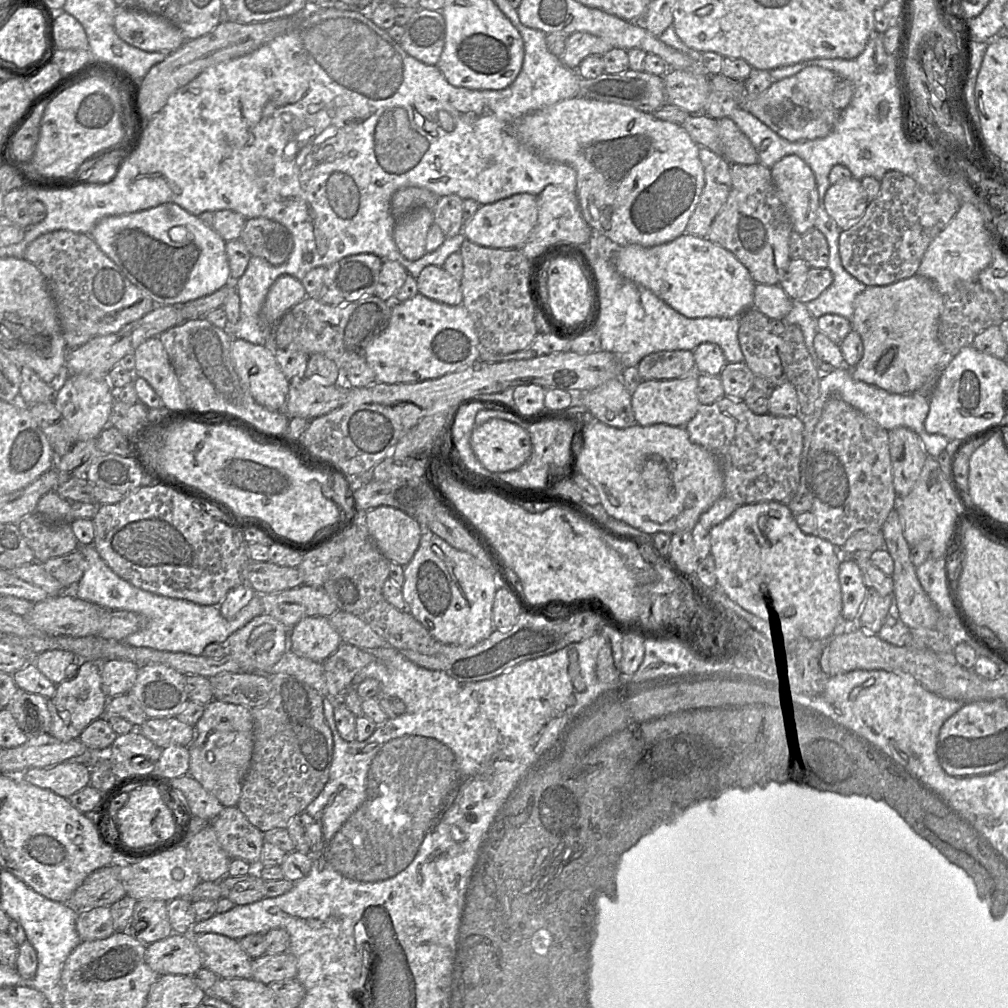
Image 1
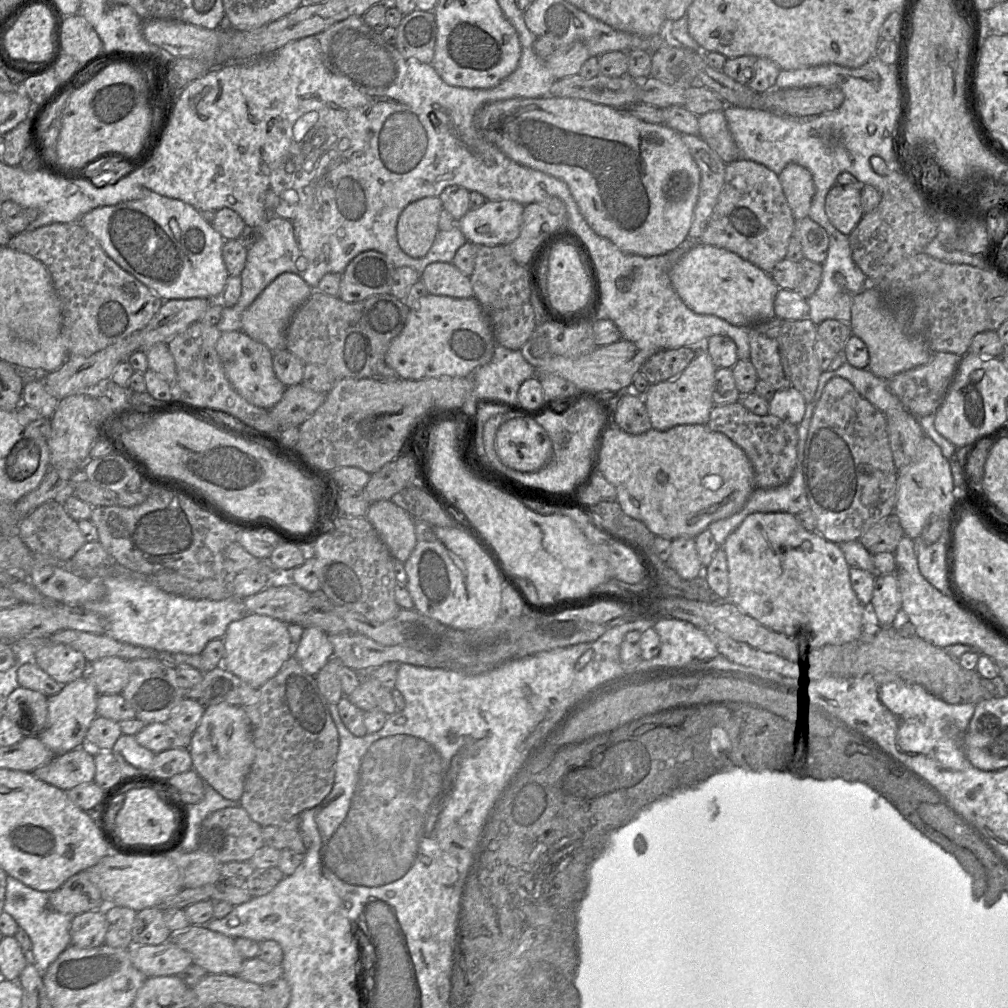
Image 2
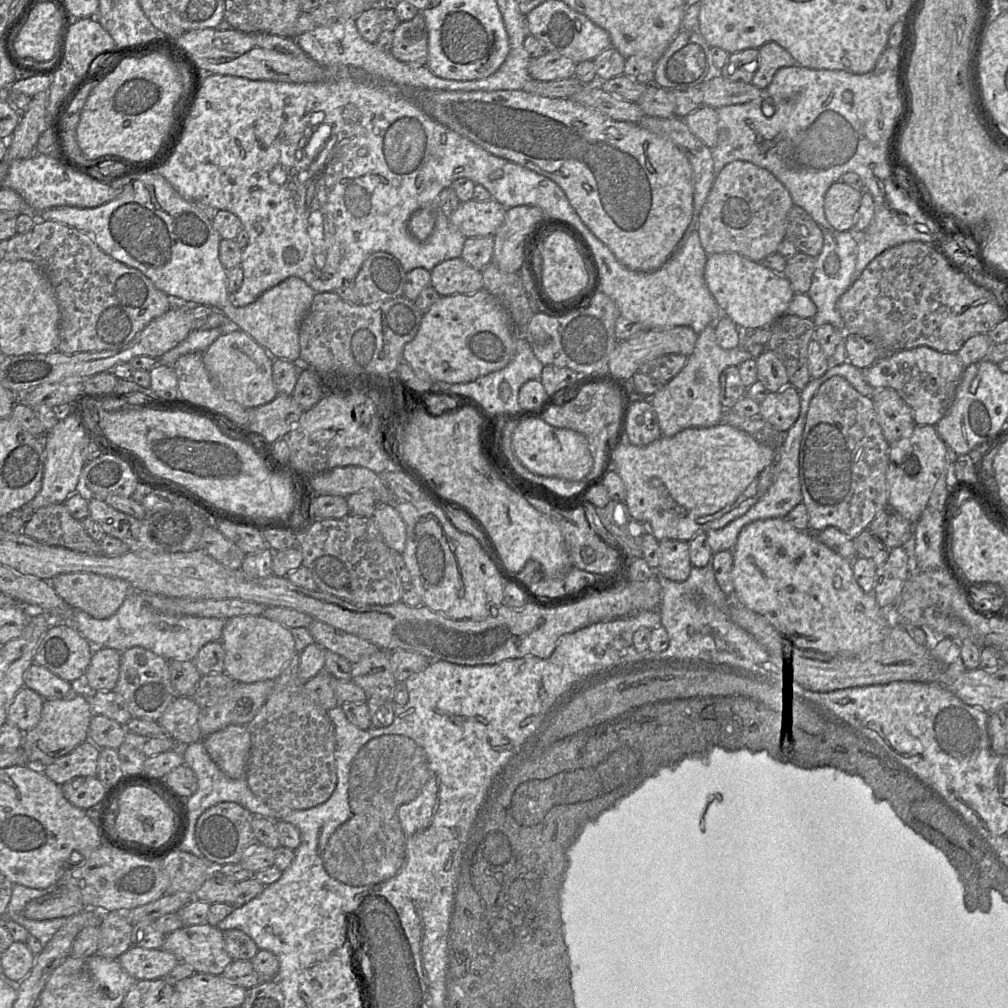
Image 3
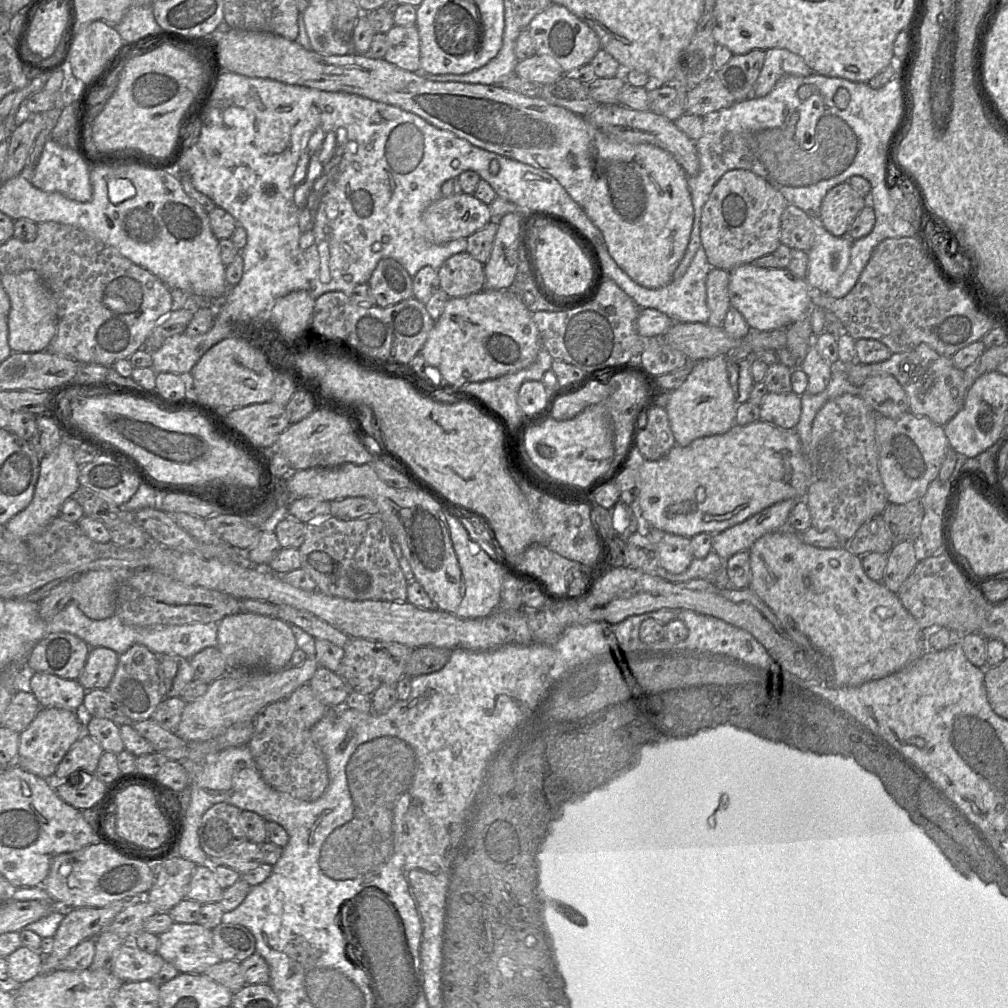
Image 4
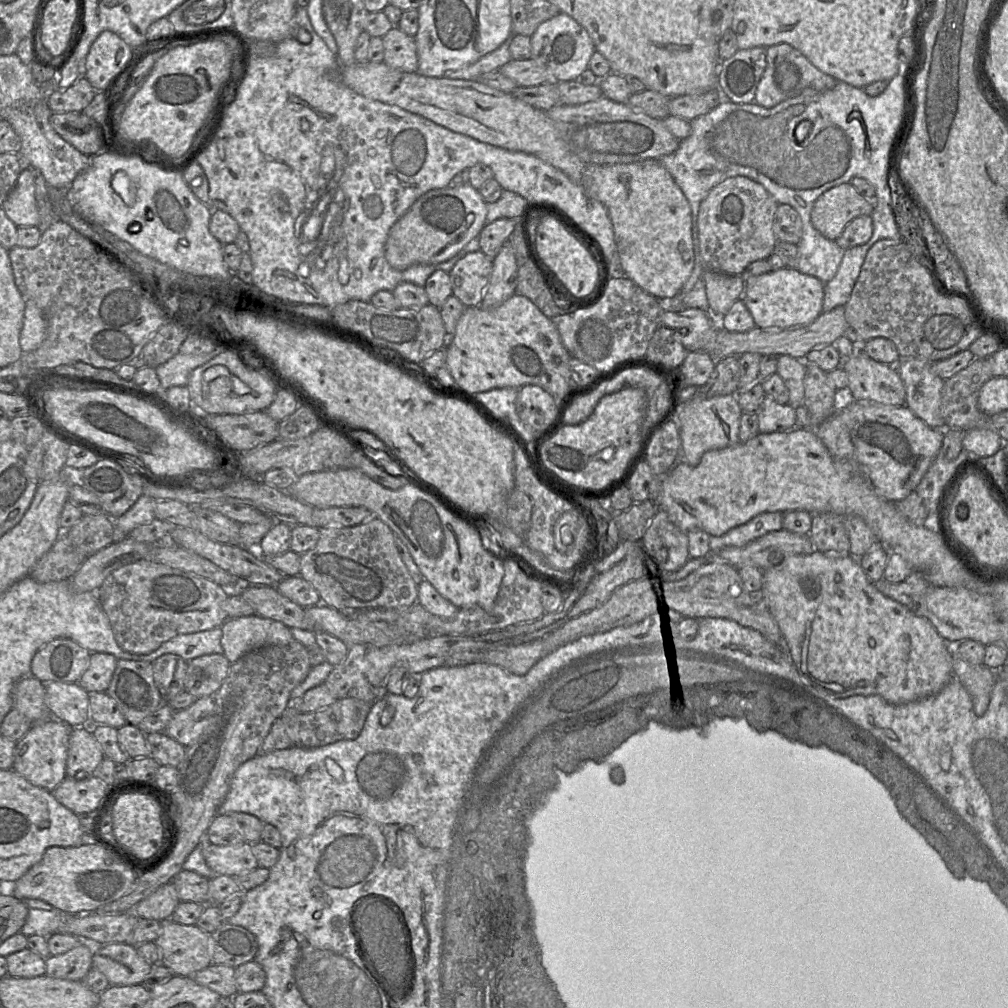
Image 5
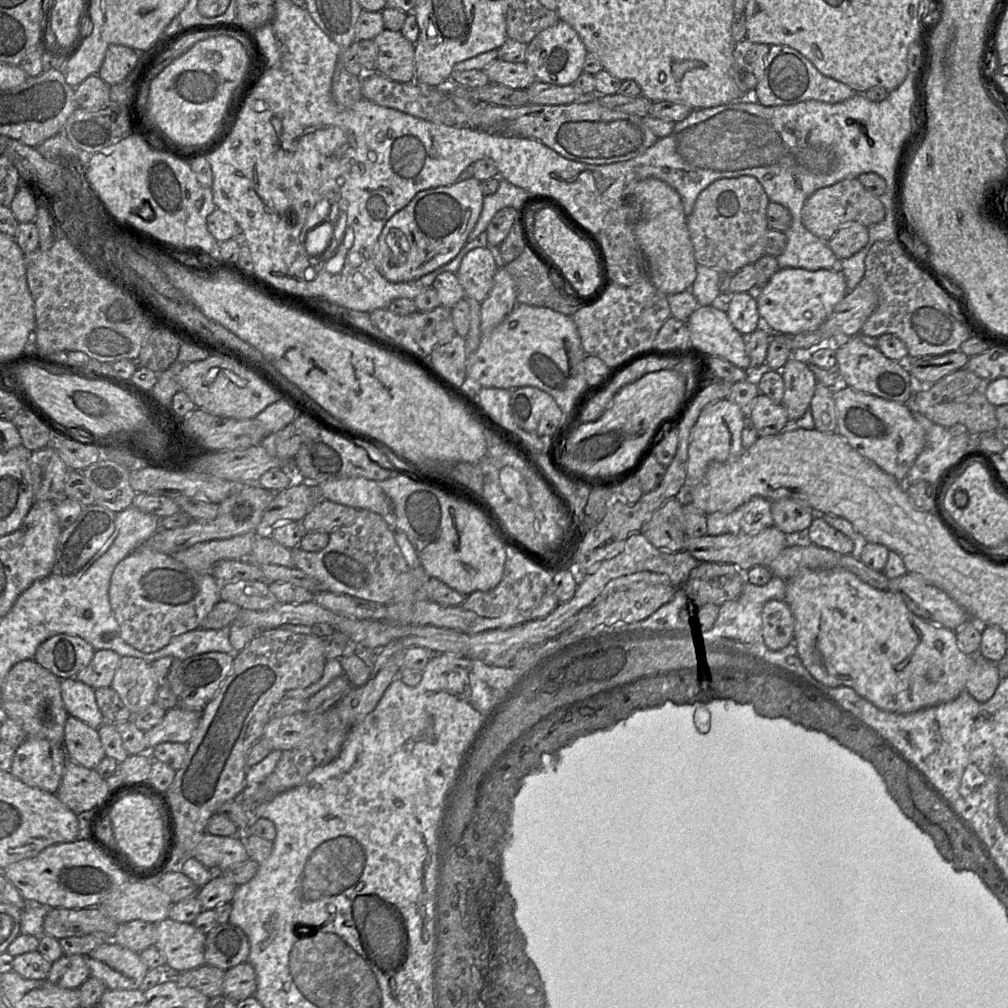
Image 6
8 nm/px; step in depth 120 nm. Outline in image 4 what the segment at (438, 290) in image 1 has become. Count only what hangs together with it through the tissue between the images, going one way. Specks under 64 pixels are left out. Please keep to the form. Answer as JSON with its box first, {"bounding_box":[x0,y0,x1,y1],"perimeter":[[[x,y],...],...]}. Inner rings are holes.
{"bounding_box":[437,251,485,298],"perimeter":[[[466,251],[448,258],[437,273],[439,287],[450,298],[468,296],[485,288],[484,264]]]}

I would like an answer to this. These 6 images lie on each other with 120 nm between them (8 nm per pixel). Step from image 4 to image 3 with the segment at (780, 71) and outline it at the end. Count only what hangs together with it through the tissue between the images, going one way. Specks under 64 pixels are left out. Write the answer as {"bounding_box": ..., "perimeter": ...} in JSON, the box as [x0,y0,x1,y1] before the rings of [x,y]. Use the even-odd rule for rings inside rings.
{"bounding_box":[751,42,797,89],"perimeter":[[[774,42],[767,43],[758,50],[759,67],[751,81],[758,89],[766,89],[779,69],[797,65],[791,54]]]}

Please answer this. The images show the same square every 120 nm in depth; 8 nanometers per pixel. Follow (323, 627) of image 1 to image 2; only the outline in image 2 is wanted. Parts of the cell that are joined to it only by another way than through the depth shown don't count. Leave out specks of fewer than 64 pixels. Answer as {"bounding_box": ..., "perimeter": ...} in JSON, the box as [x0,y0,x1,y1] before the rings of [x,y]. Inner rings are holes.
{"bounding_box":[294,627,334,676],"perimeter":[[[316,627],[304,628],[294,658],[303,671],[315,676],[334,656],[334,649],[326,633]]]}

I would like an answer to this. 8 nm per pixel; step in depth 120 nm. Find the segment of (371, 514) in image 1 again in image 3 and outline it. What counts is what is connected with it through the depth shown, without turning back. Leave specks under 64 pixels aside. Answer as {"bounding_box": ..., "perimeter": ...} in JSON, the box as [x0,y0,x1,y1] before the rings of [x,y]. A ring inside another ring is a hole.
{"bounding_box":[371,505,406,554],"perimeter":[[[391,505],[376,509],[371,517],[390,550],[402,554],[406,545],[406,525],[399,512]]]}

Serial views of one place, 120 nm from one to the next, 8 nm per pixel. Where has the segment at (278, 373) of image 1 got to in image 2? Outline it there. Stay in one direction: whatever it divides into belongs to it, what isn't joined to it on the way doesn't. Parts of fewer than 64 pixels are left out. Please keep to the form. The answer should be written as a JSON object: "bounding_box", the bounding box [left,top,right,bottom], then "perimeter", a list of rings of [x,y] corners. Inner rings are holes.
{"bounding_box":[216,331,286,410],"perimeter":[[[242,331],[224,332],[216,343],[227,379],[233,388],[249,403],[269,410],[282,398],[286,387],[273,370],[273,352]]]}

